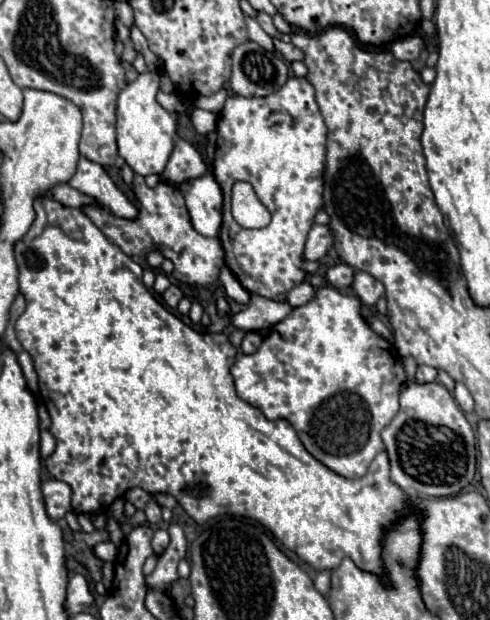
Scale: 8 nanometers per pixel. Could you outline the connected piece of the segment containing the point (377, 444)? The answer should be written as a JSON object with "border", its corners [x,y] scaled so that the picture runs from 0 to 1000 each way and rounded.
{"border":[[[678,461],[645,465],[633,487],[600,497],[580,516],[559,523],[518,571],[486,568],[469,600],[494,645],[527,655],[547,677],[588,677],[620,723],[649,745],[702,771],[743,768],[751,748],[784,723],[776,700],[816,665],[812,639],[829,619],[808,561],[788,545],[771,542],[739,513],[739,487],[731,477],[694,474],[694,468]]]}

